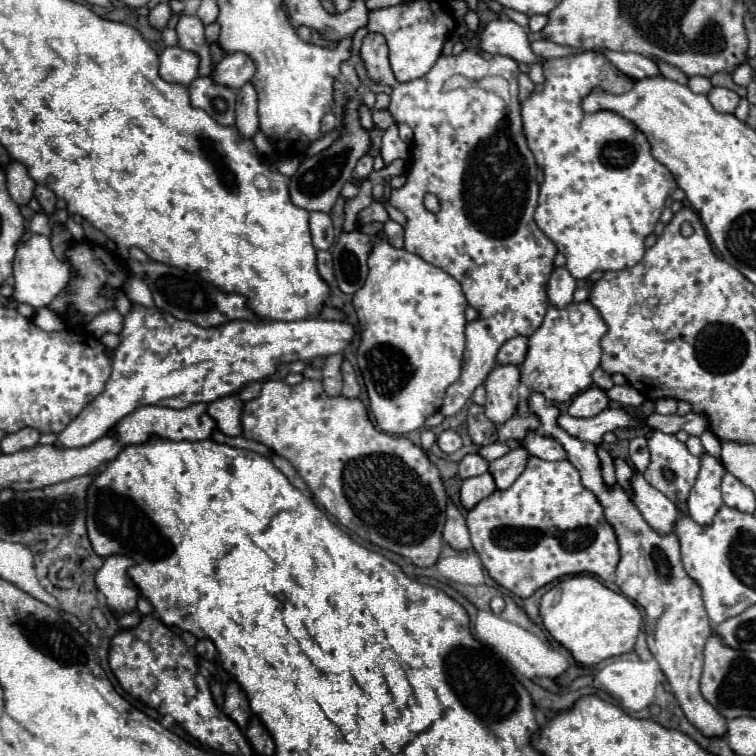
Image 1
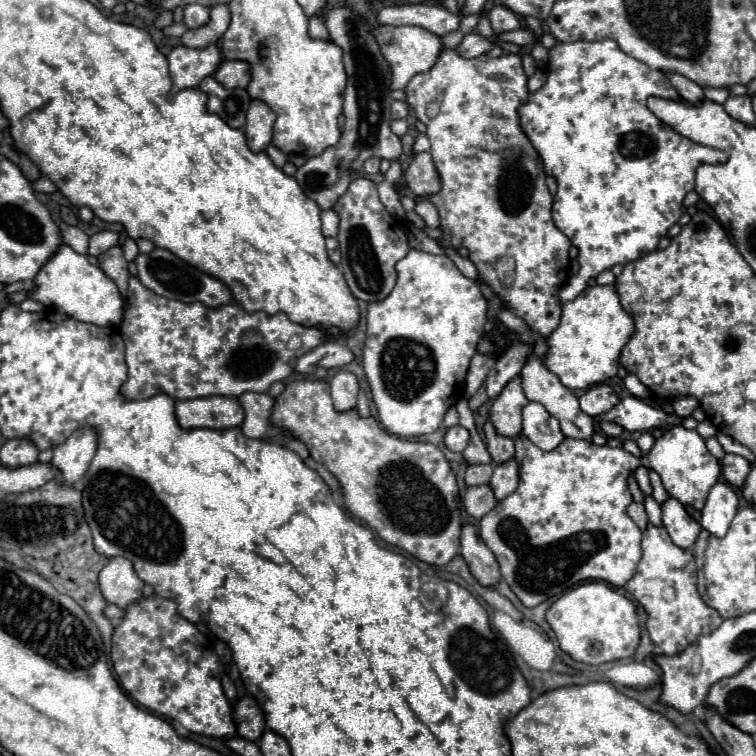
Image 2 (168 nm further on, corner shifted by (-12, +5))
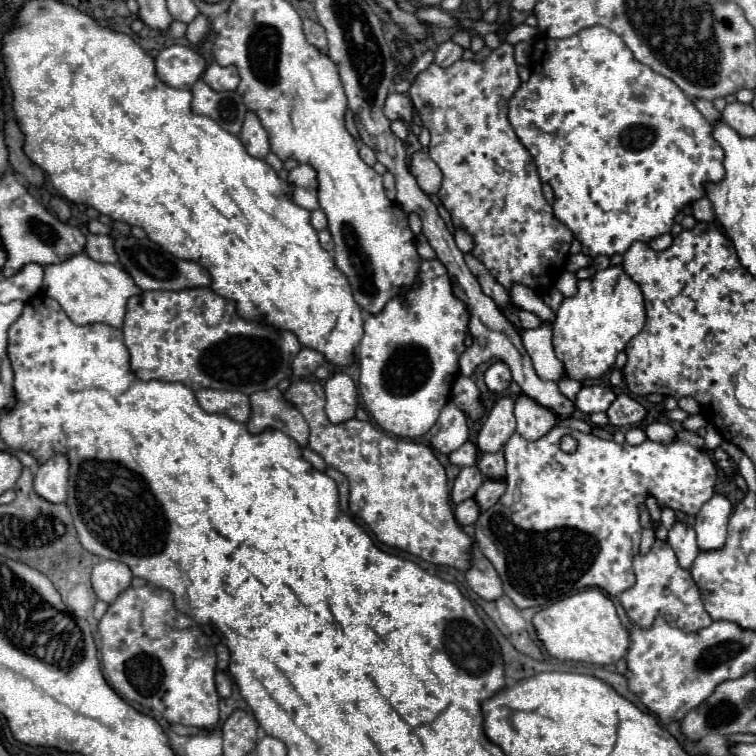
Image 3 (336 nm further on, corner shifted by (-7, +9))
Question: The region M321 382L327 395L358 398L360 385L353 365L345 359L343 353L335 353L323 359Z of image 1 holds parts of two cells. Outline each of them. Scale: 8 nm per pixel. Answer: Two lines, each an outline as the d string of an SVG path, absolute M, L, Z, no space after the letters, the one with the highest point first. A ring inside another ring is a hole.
M335 353L335 355L330 355L328 358L323 359L321 382L323 383L323 389L327 395L341 395L343 386L341 367L344 360L346 359L343 353Z
M344 360L341 367L341 373L343 378L343 386L341 389L341 395L343 397L358 398L360 395L360 385L358 384L357 374L354 371L353 365Z

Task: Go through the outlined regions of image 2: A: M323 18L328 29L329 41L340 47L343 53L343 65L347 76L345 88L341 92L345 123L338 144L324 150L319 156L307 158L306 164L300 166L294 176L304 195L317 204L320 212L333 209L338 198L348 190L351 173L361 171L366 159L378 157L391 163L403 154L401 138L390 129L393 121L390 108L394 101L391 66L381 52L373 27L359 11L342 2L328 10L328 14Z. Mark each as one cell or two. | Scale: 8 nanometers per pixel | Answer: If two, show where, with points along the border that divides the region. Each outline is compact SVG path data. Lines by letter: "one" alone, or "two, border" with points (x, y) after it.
A: one

